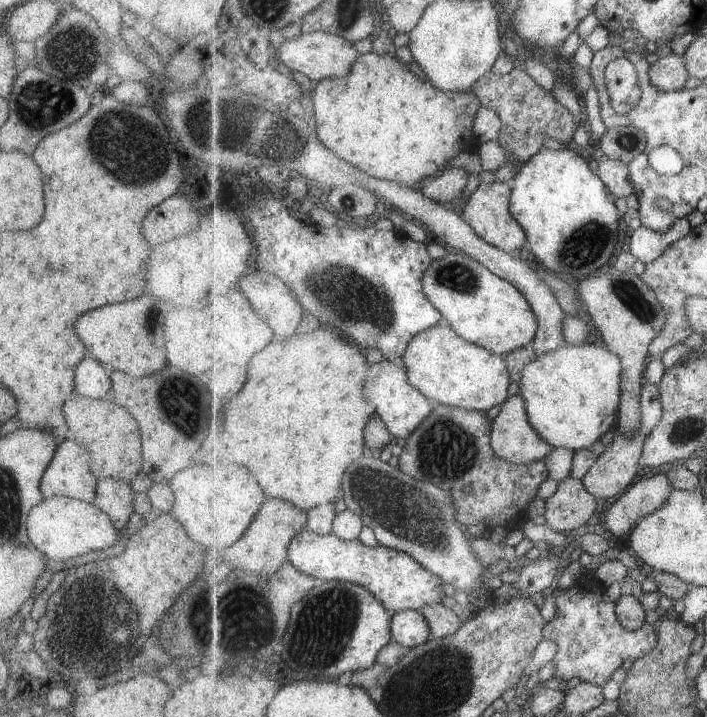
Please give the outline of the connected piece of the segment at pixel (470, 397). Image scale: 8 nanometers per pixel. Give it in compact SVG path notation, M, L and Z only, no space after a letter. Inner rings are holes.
M446 323L432 326L417 333L405 351L403 362L413 386L426 394L434 403L443 403L485 413L497 404L503 405L509 398L507 392L511 386L512 374L506 361L506 355L465 340Z

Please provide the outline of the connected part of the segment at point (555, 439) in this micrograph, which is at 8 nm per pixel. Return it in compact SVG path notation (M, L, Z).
M567 344L525 366L519 394L528 402L532 425L548 443L574 451L588 449L619 421L622 372L622 358L606 344Z

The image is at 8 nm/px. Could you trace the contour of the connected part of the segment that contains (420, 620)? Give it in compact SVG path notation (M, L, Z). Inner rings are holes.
M403 609L392 615L392 638L407 650L424 645L431 636L428 618L421 610Z

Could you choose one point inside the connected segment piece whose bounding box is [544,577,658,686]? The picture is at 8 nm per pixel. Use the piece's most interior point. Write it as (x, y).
(592, 643)

